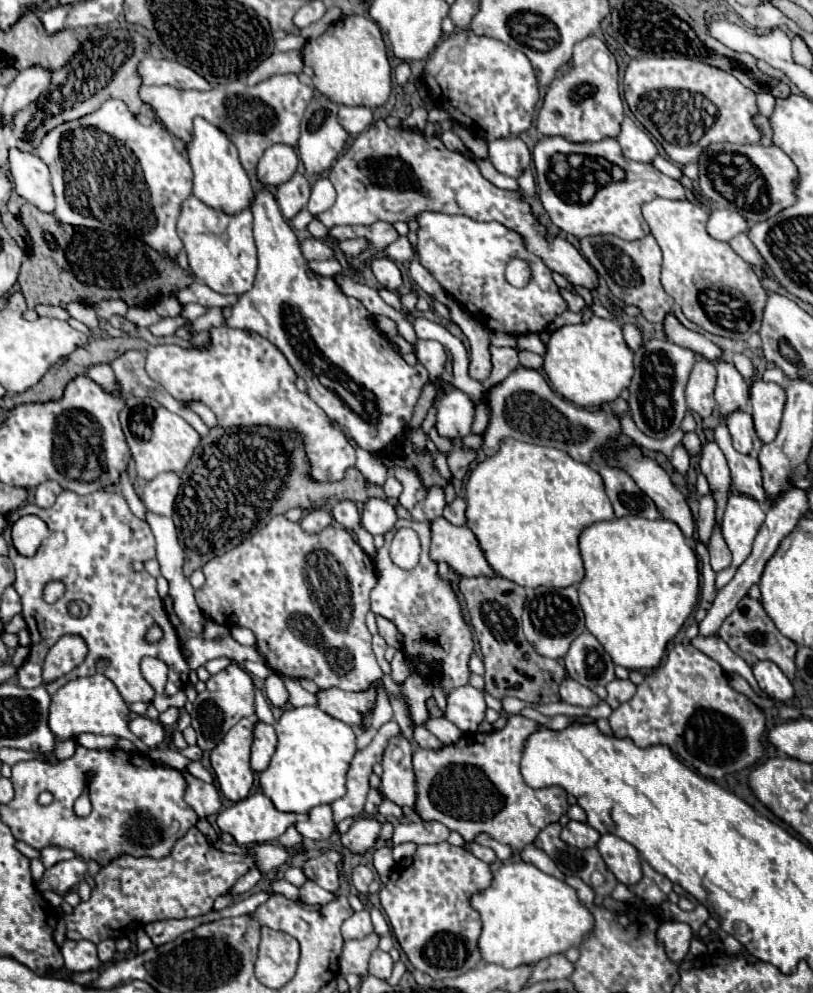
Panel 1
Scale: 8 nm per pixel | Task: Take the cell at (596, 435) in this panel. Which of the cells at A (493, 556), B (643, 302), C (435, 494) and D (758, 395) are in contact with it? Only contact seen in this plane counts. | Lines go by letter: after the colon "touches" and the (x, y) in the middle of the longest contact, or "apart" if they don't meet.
A: touches (537, 444)
B: apart
C: apart
D: apart

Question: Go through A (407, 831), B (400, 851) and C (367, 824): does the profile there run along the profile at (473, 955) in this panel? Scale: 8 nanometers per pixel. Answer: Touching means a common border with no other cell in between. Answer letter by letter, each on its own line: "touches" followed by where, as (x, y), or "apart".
A: touches (432, 843)
B: touches (407, 857)
C: apart

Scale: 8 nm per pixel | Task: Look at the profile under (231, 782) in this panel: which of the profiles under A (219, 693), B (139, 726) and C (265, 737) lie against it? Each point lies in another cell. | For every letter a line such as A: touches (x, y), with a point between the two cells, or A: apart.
A: touches (230, 728)
B: apart
C: touches (250, 748)

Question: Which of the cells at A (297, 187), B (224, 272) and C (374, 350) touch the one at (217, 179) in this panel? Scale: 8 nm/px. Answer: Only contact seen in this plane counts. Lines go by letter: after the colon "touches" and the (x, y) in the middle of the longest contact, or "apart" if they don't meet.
A: apart
B: touches (217, 210)
C: touches (253, 200)

